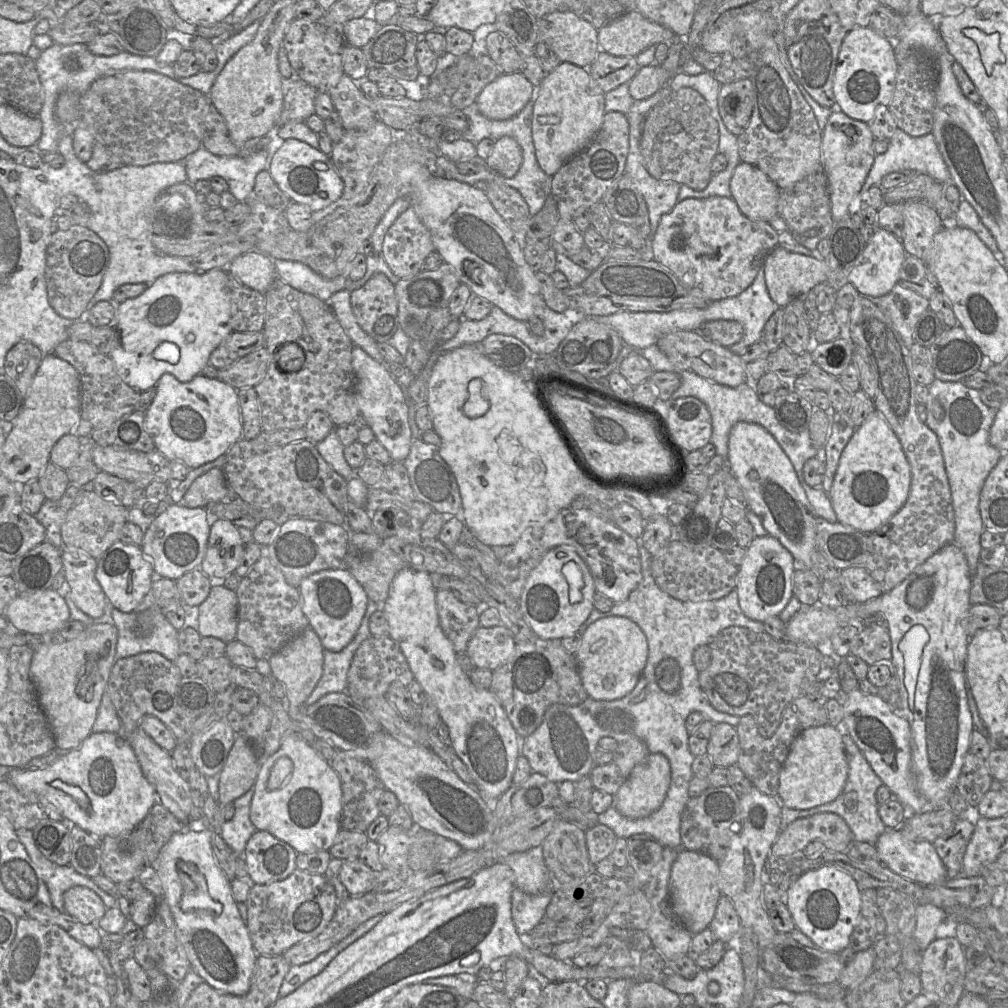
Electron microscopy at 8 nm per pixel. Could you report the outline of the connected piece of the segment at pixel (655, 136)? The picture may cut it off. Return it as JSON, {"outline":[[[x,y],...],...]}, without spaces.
{"outline":[[[689,87],[671,91],[645,116],[640,150],[645,166],[656,179],[672,180],[704,190],[712,177],[711,164],[719,153],[719,128],[704,97]]]}

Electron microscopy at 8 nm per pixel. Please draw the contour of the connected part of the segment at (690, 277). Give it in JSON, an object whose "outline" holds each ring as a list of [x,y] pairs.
{"outline":[[[714,196],[709,198],[687,198],[680,200],[674,208],[663,215],[657,231],[652,239],[654,259],[674,273],[683,286],[690,290],[699,290],[710,302],[734,297],[746,290],[755,280],[759,269],[763,266],[767,254],[778,245],[779,233],[768,223],[747,218],[738,208],[733,198]]]}

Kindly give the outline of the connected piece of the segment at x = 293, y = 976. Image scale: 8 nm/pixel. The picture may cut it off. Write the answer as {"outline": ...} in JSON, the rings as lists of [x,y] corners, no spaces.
{"outline":[[[377,914],[369,918],[347,937],[334,944],[327,951],[319,954],[312,961],[301,965],[291,966],[279,989],[279,998],[285,997],[294,992],[307,980],[322,972],[331,960],[341,951],[370,931],[382,919],[383,915],[384,914]]]}

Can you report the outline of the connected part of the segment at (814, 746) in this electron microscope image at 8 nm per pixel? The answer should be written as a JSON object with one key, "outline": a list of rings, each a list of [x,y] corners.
{"outline":[[[829,723],[803,730],[791,743],[779,775],[778,795],[784,806],[806,810],[828,804],[842,792],[848,775],[848,762],[842,735]]]}

